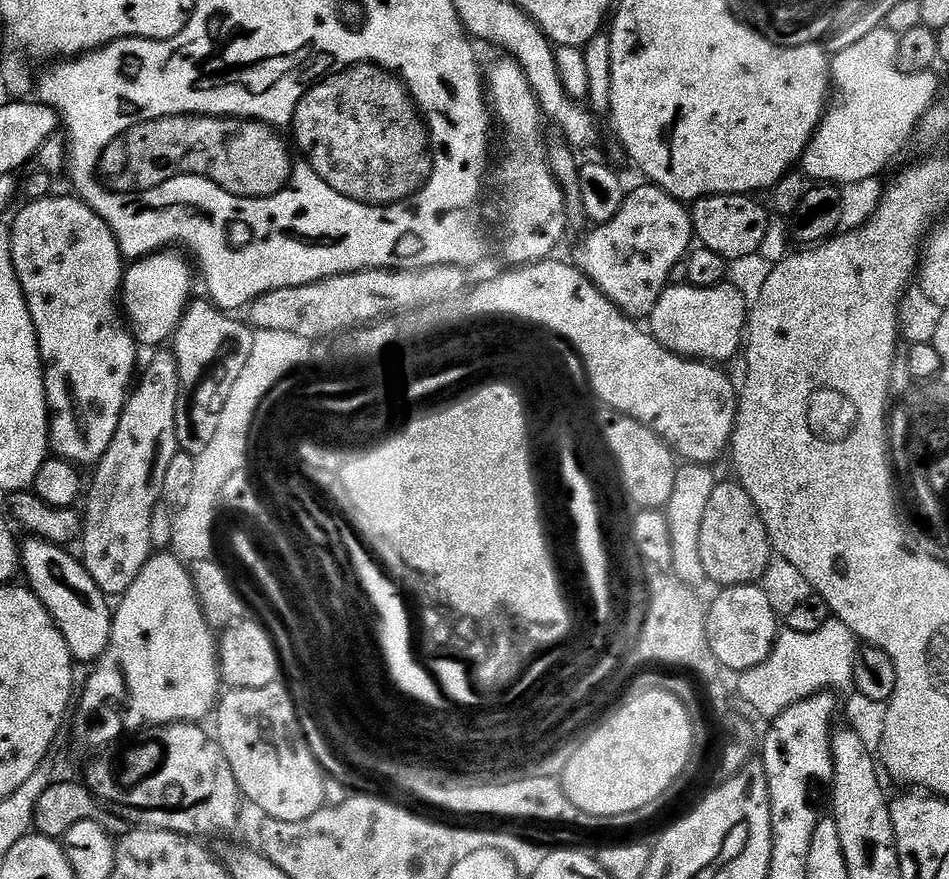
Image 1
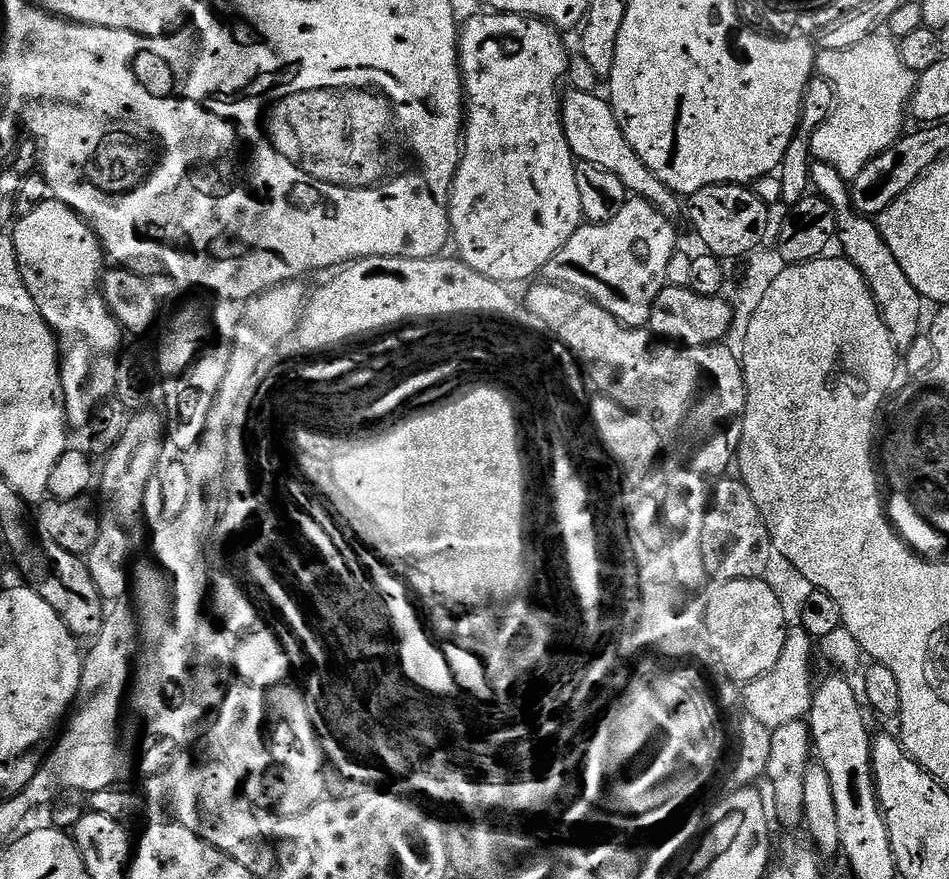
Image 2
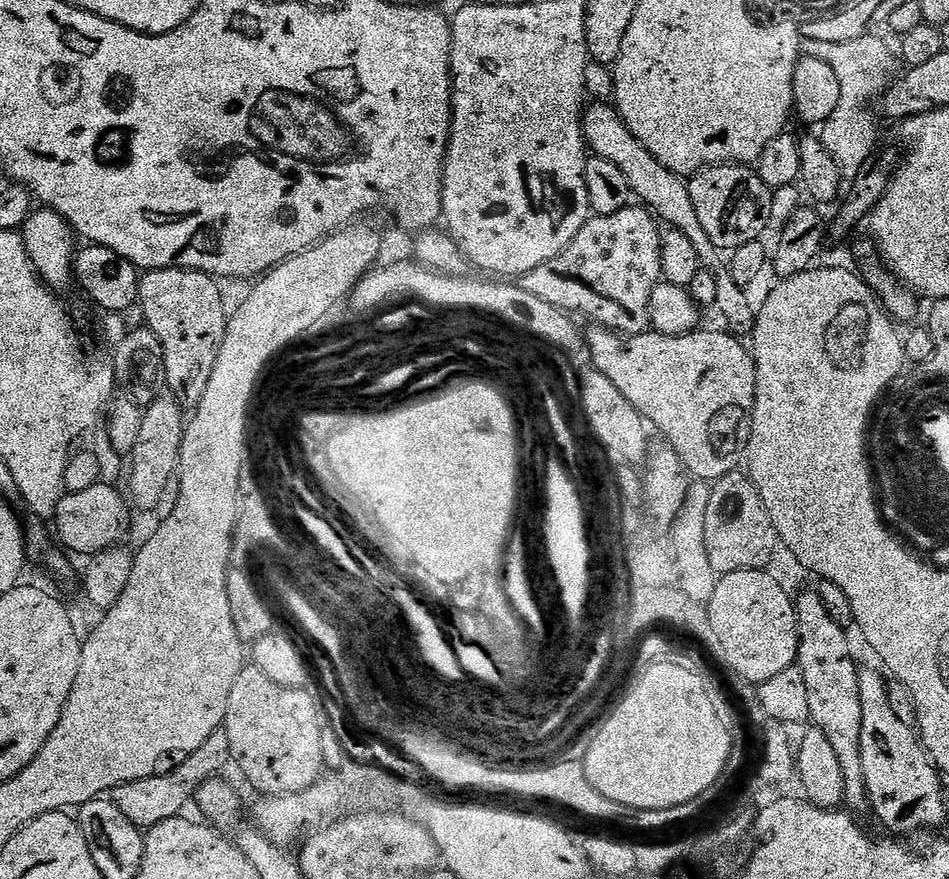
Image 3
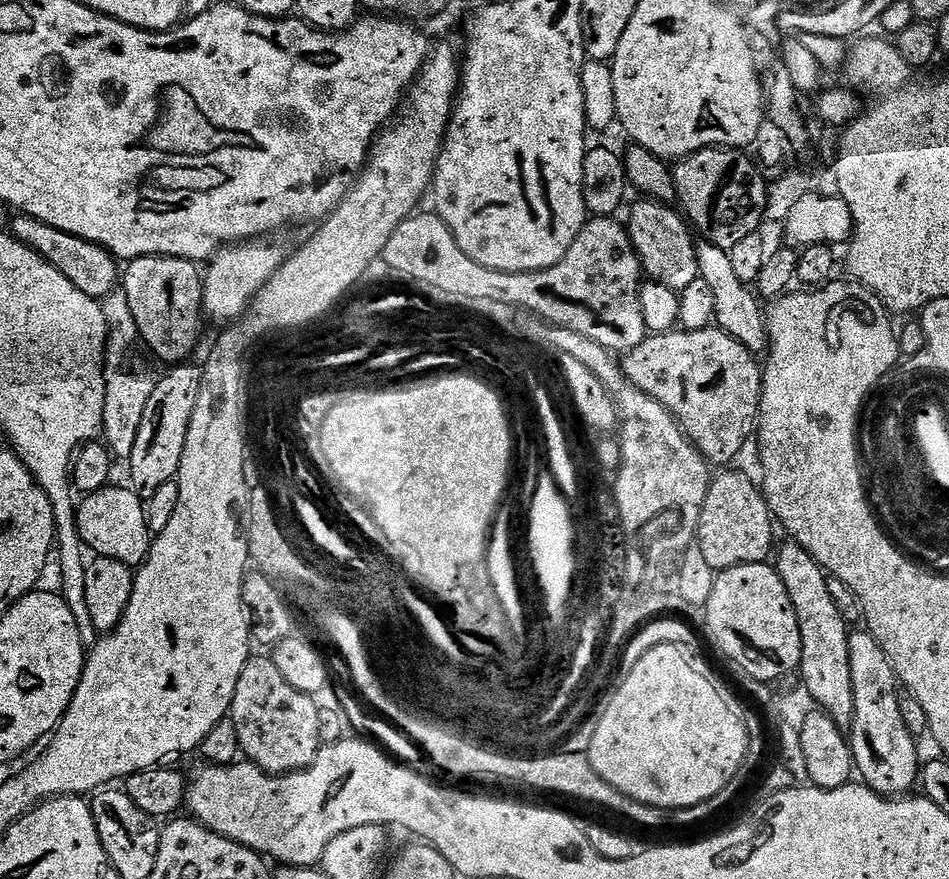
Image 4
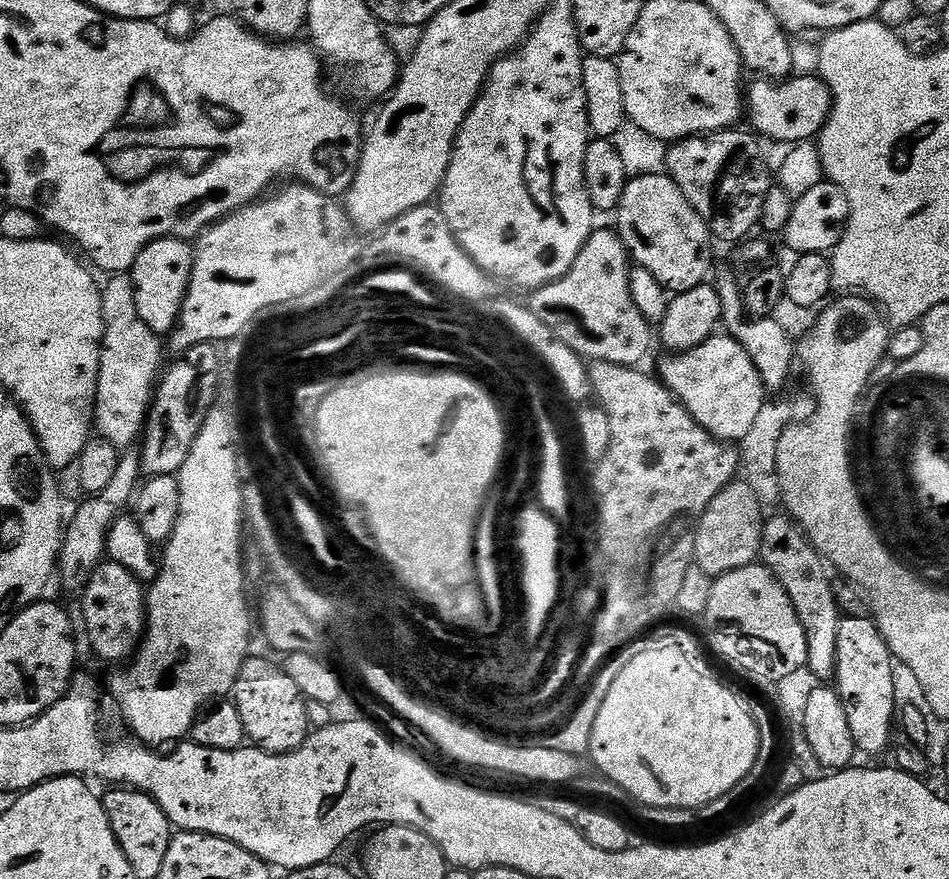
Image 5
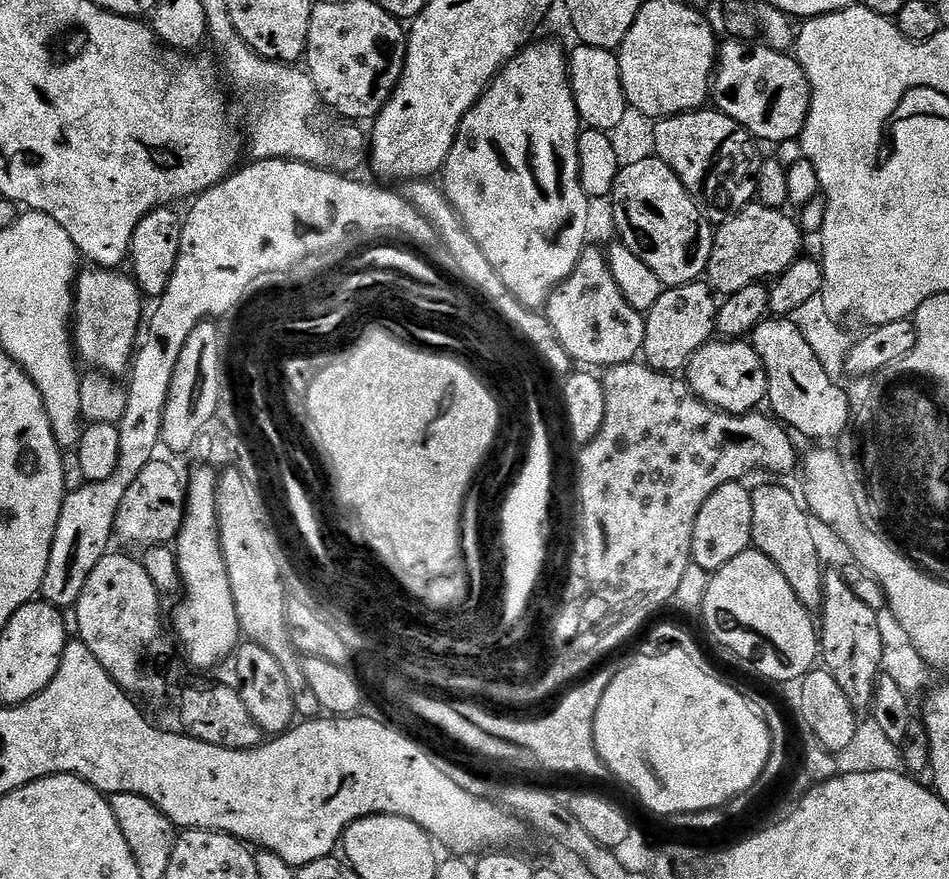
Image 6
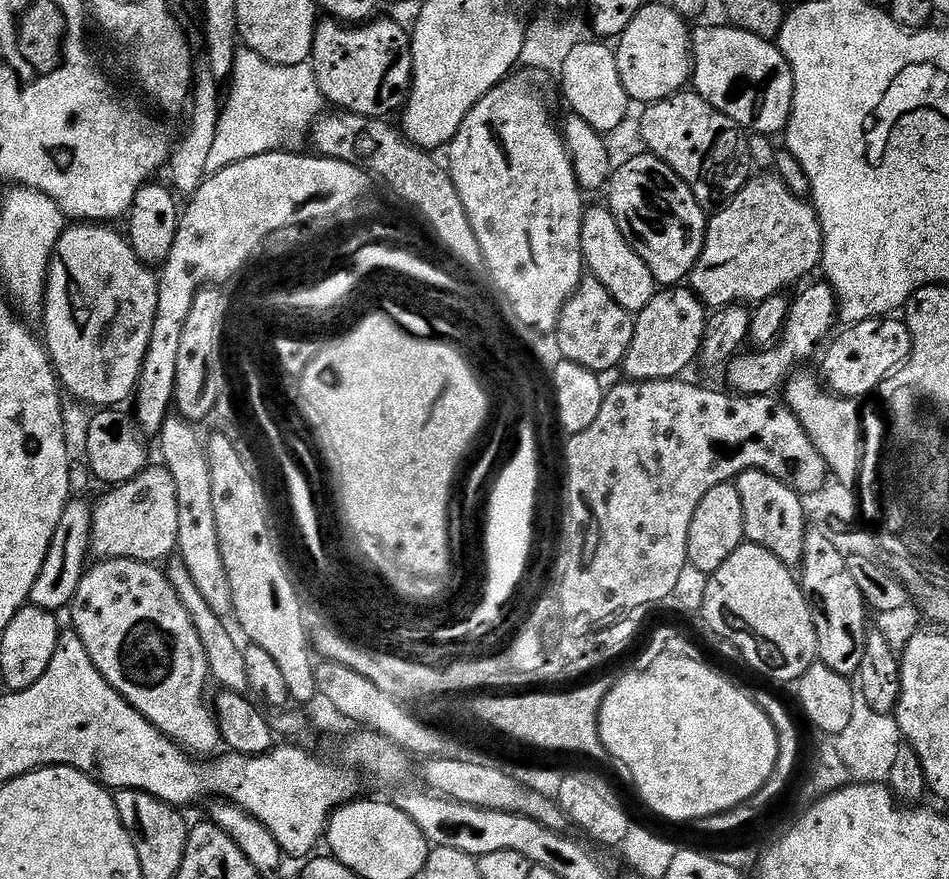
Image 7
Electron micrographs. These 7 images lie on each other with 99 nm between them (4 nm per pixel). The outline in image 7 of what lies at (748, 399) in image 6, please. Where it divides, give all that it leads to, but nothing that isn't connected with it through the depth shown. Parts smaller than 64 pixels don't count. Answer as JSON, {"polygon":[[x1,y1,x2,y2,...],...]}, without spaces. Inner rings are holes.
{"polygon":[[827,282,819,283,810,285,797,300,791,301,788,320,784,324,782,339,779,343,767,350,757,351,760,352,757,356,752,352,745,351,727,365,728,380,736,387,733,389,739,395,766,396,775,393,788,377,797,371,798,366,803,365,800,363,810,359,815,354,816,347,820,343,823,345,829,339,828,331,831,330,832,323,837,323,838,320,838,301,831,285]]}

